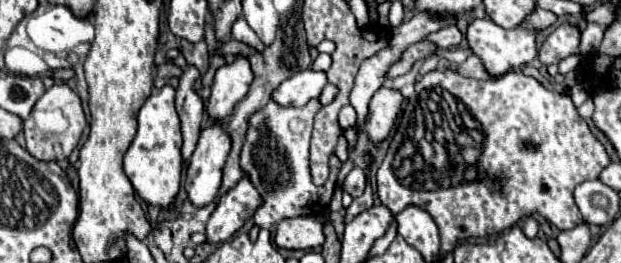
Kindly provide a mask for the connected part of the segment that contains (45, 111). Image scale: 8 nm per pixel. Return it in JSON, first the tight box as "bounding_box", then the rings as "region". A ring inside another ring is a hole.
{"bounding_box":[23,83,87,161],"region":[[[55,83],[51,89],[47,89],[43,93],[43,97],[39,97],[39,101],[35,103],[33,111],[29,113],[29,117],[25,121],[23,133],[27,139],[27,151],[41,161],[67,159],[71,155],[71,151],[77,147],[85,125],[87,125],[87,121],[83,115],[79,95],[67,83]]]}

